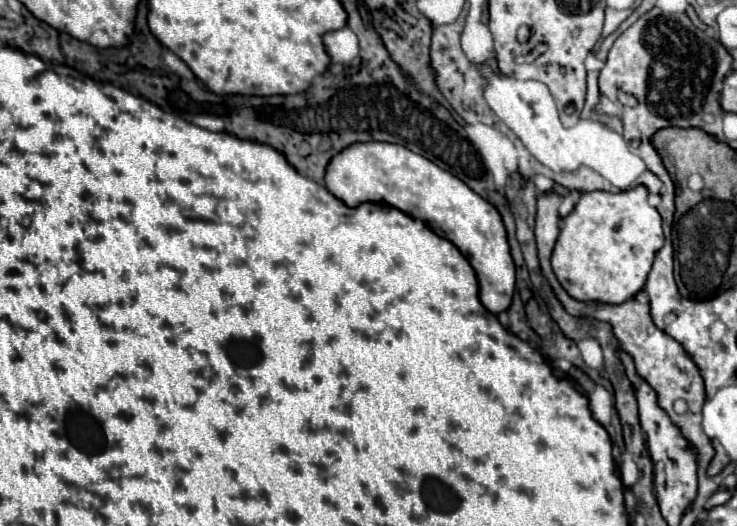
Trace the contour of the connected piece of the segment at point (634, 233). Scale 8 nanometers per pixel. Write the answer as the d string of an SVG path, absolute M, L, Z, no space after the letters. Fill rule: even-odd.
M635 186L625 192L585 192L573 212L563 220L553 250L553 270L563 288L581 302L621 304L645 284L657 250L665 236L659 212L647 202L649 190Z

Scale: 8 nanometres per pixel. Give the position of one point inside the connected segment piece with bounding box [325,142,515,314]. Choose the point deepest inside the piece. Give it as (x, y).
(374, 172)

